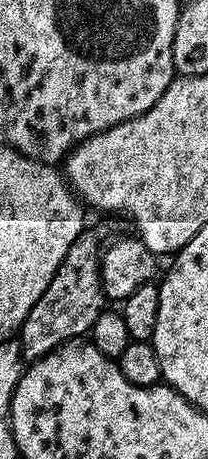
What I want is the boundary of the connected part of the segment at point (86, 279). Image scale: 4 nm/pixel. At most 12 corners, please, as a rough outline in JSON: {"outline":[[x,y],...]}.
{"outline":[[73,241],[17,332],[24,360],[90,332],[101,242]]}

